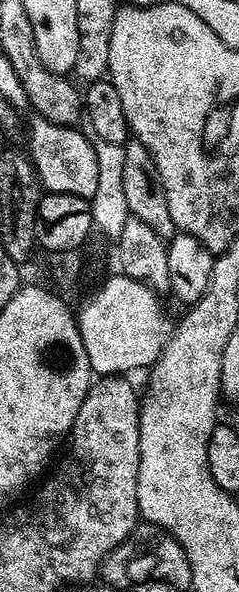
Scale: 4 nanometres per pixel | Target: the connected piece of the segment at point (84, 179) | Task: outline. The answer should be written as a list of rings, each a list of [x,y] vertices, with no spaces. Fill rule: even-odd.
[[[39,114],[29,123],[28,156],[40,186],[48,193],[71,194],[91,200],[98,186],[97,155],[94,144],[74,126],[55,124]]]

